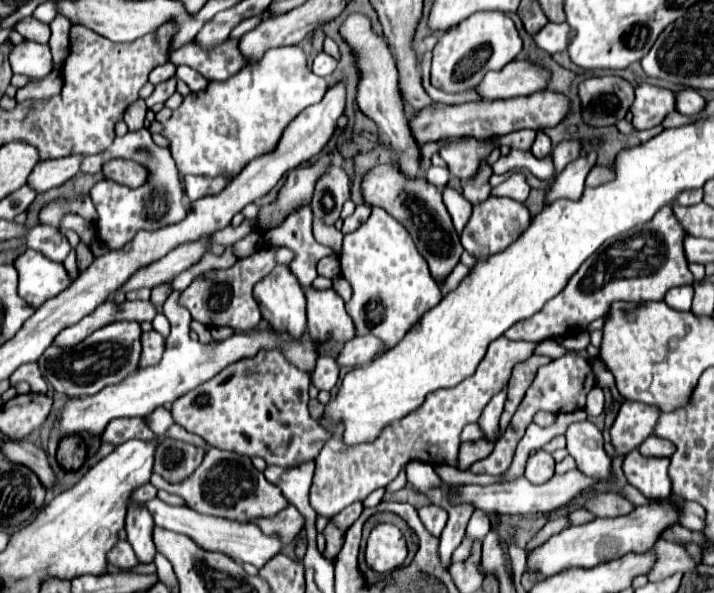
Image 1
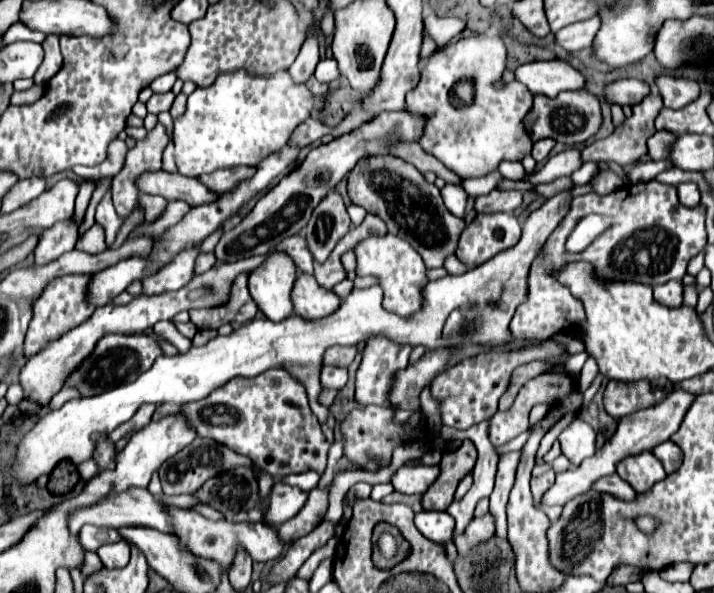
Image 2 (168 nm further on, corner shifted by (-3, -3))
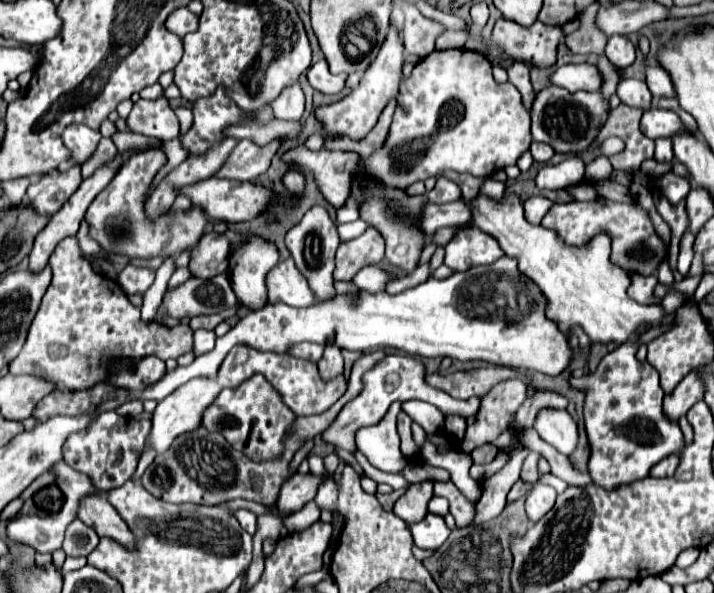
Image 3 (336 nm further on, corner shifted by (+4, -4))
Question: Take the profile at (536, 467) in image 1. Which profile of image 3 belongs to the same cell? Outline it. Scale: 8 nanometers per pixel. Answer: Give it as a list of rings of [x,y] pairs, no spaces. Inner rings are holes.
[[[537,482],[527,496],[527,502],[525,502],[525,510],[527,510],[529,520],[531,522],[541,520],[553,508],[555,498],[557,498],[557,492],[551,486],[545,486],[545,484]]]

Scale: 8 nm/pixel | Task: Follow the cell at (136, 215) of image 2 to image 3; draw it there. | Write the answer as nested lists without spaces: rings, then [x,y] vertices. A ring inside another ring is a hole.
[[[179,137],[168,140],[165,142],[162,142],[161,149],[167,156],[167,165],[163,166],[161,170],[157,173],[155,176],[151,188],[147,191],[147,197],[149,197],[155,188],[157,187],[157,184],[161,182],[161,180],[169,173],[173,168],[177,167],[179,164],[181,164],[184,160],[187,158],[187,151],[181,146]]]

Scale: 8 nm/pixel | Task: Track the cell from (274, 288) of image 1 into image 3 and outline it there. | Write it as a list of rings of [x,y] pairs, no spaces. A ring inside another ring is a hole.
[[[249,236],[249,242],[233,250],[229,262],[229,280],[237,300],[257,310],[267,304],[265,298],[265,274],[277,266],[277,246],[261,236]]]

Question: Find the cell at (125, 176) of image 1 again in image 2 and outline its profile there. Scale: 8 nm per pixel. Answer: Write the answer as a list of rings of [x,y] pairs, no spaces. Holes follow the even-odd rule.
[[[146,171],[136,179],[136,187],[142,193],[162,195],[170,201],[184,199],[188,205],[202,205],[204,201],[216,201],[200,181],[184,177],[180,173],[166,173],[166,171]]]

